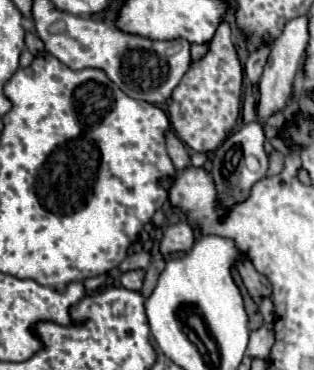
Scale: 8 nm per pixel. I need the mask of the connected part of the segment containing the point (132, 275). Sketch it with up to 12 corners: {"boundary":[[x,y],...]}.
{"boundary":[[129,270],[121,274],[121,286],[141,290],[145,270]]}

